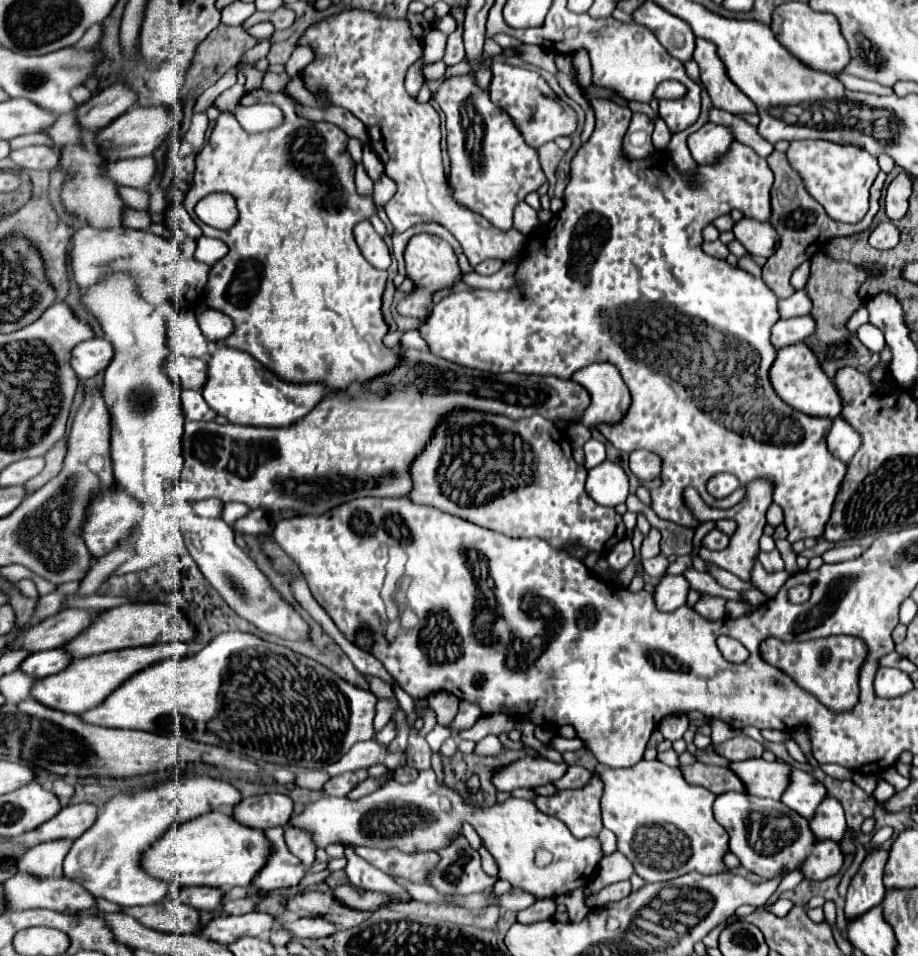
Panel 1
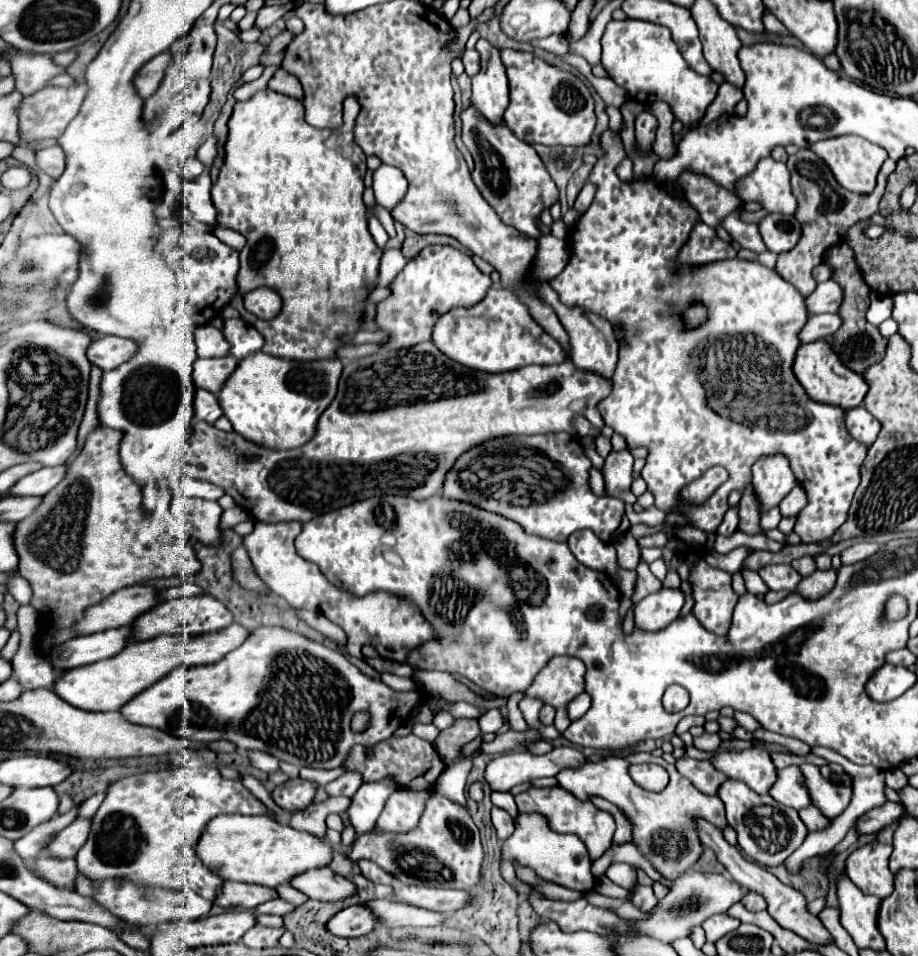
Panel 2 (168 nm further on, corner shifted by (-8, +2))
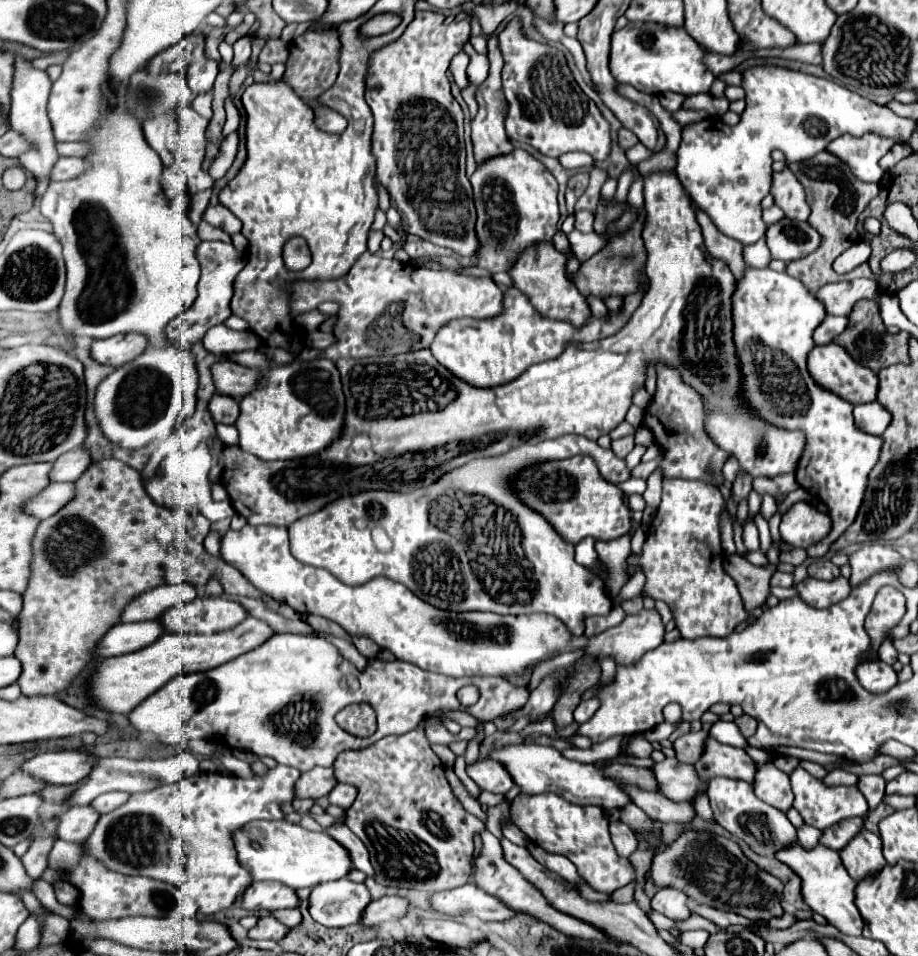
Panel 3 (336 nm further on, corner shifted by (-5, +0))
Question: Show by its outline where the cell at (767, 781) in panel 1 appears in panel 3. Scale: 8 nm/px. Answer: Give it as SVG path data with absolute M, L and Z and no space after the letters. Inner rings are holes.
M707 736L703 754L695 762L695 770L703 780L711 780L715 776L727 776L753 782L755 778L755 762L747 756L743 748L721 744L711 736Z

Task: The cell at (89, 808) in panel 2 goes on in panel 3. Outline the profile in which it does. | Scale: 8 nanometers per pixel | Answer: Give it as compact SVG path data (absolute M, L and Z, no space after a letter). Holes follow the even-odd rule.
M107 792L107 794L101 794L99 798L95 798L91 802L91 806L99 812L99 814L107 814L111 810L115 810L117 806L123 806L123 802L127 802L129 794L127 792Z

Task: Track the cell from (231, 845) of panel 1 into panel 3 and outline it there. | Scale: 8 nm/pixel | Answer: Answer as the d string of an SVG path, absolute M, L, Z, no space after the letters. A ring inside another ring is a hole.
M255 820L235 832L237 860L255 880L275 880L291 888L313 888L317 884L345 878L353 862L339 842L325 832L311 832L287 820Z

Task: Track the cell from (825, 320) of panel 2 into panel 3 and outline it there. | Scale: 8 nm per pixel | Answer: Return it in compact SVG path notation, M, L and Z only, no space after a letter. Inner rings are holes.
M827 316L823 324L815 330L815 344L829 344L833 342L843 330L847 328L847 318L845 316Z

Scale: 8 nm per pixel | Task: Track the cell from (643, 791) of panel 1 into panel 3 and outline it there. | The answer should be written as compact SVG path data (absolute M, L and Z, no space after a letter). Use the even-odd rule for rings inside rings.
M535 742L503 746L499 750L491 750L487 754L487 758L503 762L503 766L507 766L511 780L515 782L515 786L519 786L519 796L535 796L535 794L543 794L543 792L555 792L573 804L581 804L581 806L595 804L605 810L611 810L611 808L621 808L621 806L629 804L629 796L617 786L615 780L631 782L631 784L637 784L637 786L641 786L645 790L653 790L653 792L657 790L657 782L649 768L617 764L617 766L607 766L605 770L599 770L593 764L581 764L575 760L567 760L553 746L541 746ZM605 774L609 778L605 778Z

